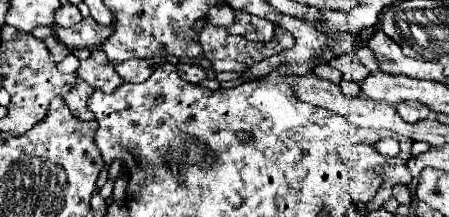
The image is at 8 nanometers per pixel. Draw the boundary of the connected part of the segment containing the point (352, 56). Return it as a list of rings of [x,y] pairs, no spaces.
[[[349,52],[349,54],[343,54],[343,56],[335,58],[335,60],[331,60],[329,66],[337,68],[345,80],[353,80],[353,82],[361,82],[369,74],[367,68],[359,62],[355,52]]]

